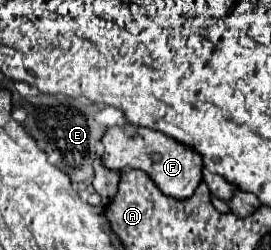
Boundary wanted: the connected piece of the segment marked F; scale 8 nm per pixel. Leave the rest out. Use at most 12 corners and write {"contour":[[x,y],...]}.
{"contour":[[133,124],[105,130],[105,168],[143,170],[165,196],[189,198],[201,156]]}

